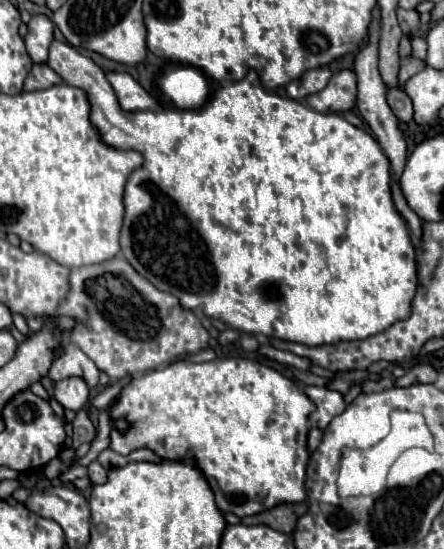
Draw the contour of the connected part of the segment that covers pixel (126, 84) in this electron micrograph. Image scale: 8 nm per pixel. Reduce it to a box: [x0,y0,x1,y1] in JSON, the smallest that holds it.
[109,73,157,109]

